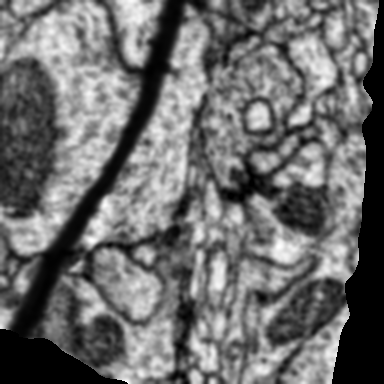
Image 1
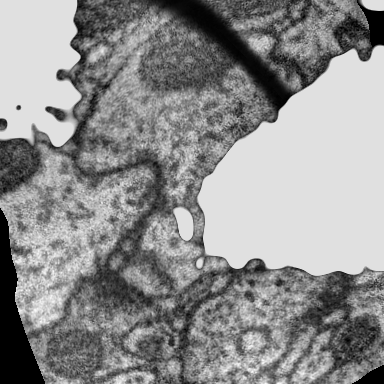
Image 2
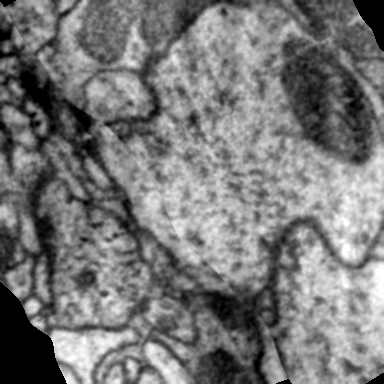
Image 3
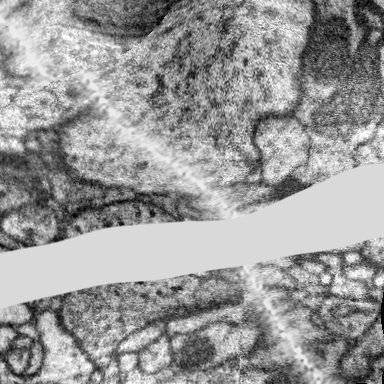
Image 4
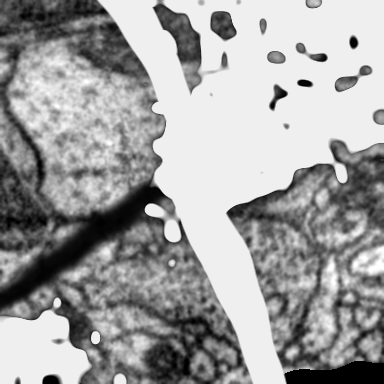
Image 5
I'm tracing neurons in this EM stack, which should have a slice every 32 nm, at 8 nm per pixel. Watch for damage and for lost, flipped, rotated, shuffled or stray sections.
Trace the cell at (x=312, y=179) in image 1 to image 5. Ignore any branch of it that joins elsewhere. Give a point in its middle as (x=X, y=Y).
(x=201, y=367)

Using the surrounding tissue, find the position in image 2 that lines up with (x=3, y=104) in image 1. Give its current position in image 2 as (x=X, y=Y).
(x=167, y=45)

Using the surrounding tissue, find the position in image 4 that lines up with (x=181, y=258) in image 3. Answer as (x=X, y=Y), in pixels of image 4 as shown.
(x=83, y=180)

